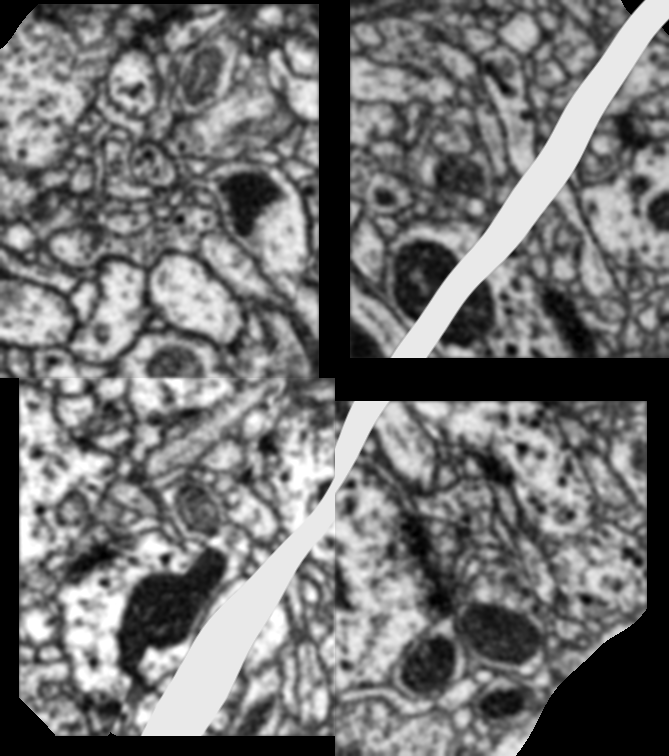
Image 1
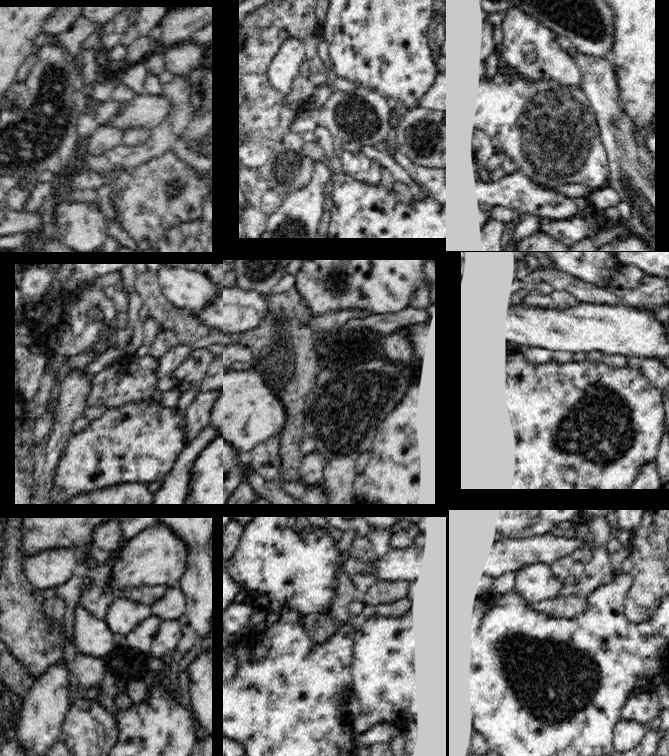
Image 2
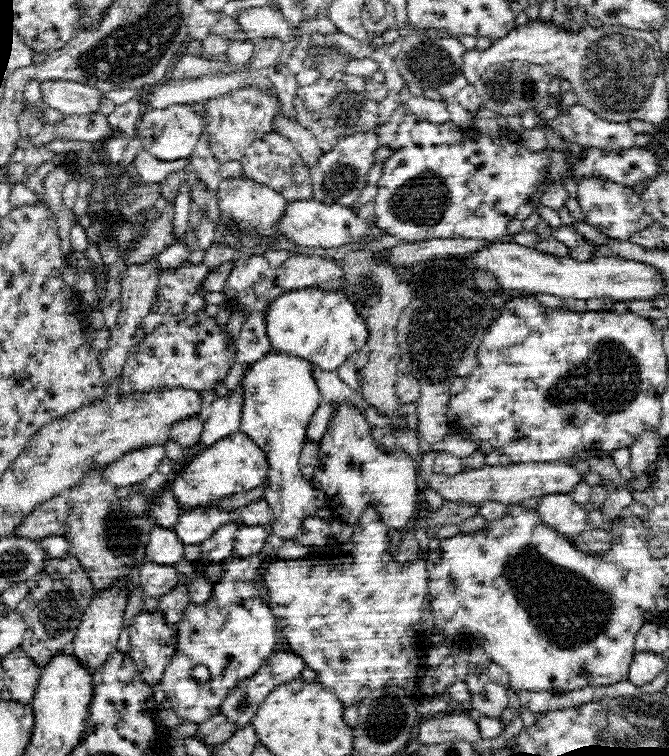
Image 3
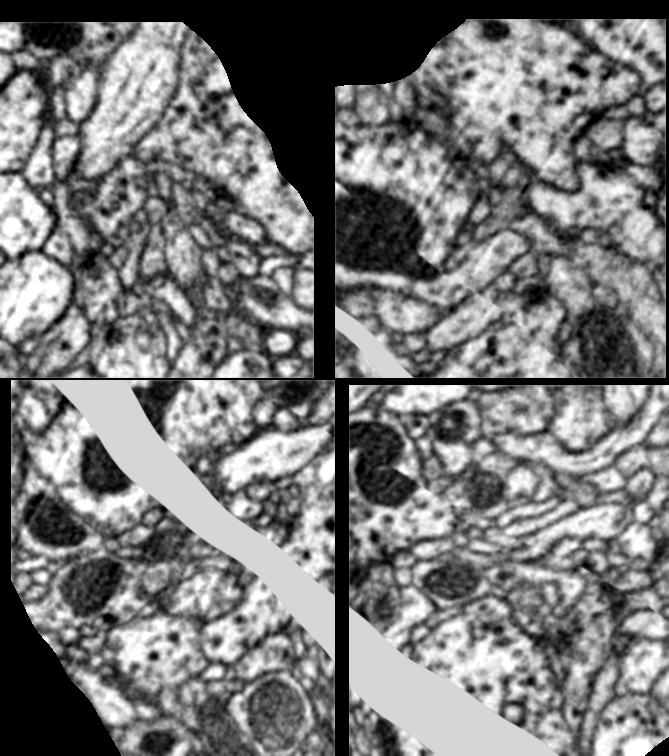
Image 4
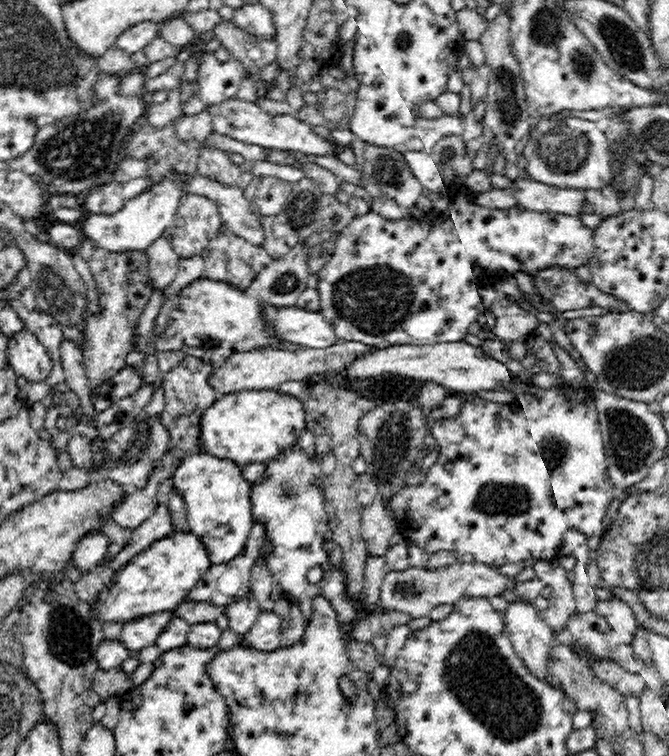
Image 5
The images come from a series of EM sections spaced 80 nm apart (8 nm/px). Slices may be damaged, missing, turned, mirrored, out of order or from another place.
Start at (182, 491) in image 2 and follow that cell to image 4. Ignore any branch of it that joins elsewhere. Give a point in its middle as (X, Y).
(37, 172)

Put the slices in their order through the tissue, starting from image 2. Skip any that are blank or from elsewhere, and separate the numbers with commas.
2, 3, 4, 5, 1

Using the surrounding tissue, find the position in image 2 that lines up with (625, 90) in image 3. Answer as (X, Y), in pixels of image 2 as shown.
(560, 153)

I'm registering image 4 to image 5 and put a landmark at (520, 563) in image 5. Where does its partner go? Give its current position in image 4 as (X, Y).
(443, 358)

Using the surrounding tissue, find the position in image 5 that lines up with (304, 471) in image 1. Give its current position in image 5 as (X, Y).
(448, 513)

